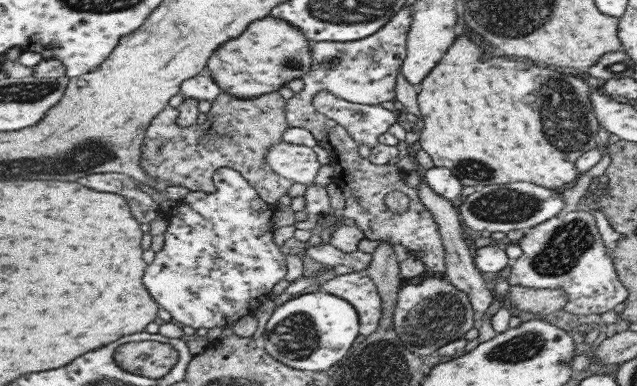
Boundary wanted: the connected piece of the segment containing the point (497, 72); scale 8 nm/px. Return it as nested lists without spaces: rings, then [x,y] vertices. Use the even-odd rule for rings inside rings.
[[[462,27],[456,42],[446,53],[446,56],[438,62],[438,65],[426,76],[421,83],[421,92],[417,95],[417,103],[422,115],[423,130],[419,132],[421,149],[430,155],[436,167],[447,167],[454,172],[454,175],[460,178],[462,184],[472,185],[476,189],[488,185],[505,185],[505,183],[514,183],[516,181],[525,181],[557,191],[557,188],[564,183],[575,181],[579,175],[574,167],[574,161],[580,157],[582,153],[590,151],[596,147],[596,133],[600,129],[598,120],[592,112],[592,102],[590,102],[590,93],[597,88],[583,79],[581,75],[567,75],[559,73],[546,67],[538,67],[534,63],[522,61],[522,59],[514,59],[514,57],[494,57],[494,59],[484,59],[484,49],[477,45],[475,37],[466,28]]]

